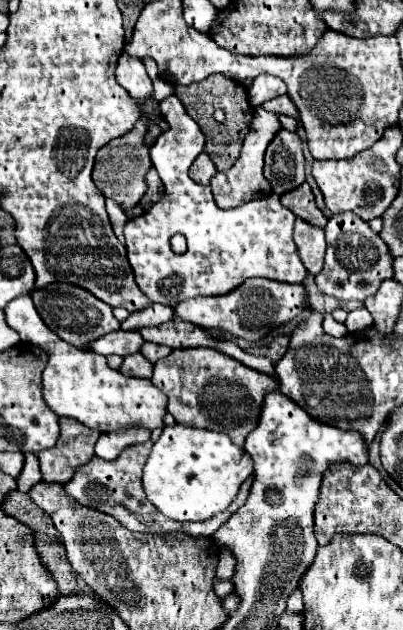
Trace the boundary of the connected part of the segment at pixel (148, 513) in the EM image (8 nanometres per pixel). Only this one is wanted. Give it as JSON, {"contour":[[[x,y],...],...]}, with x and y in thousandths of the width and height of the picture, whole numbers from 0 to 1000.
{"contour":[[[377,700],[337,706],[337,710],[318,710],[308,713],[283,732],[258,732],[248,725],[228,725],[213,738],[189,744],[189,754],[159,770],[164,783],[174,792],[184,792],[194,802],[208,805],[228,805],[243,808],[253,814],[268,814],[278,821],[288,821],[313,840],[337,843],[337,846],[392,846],[392,849],[417,849],[417,846],[437,846],[452,843],[471,852],[531,852],[531,846],[541,843],[541,837],[586,811],[610,798],[615,789],[615,776],[620,776],[620,763],[600,767],[600,776],[591,779],[586,792],[576,795],[576,802],[566,802],[566,808],[546,817],[531,817],[526,824],[511,827],[486,827],[486,830],[447,830],[447,827],[427,827],[412,817],[402,817],[397,811],[387,811],[387,805],[377,805],[377,798],[367,795],[357,776],[352,776],[352,741],[372,722],[377,713]]]}

